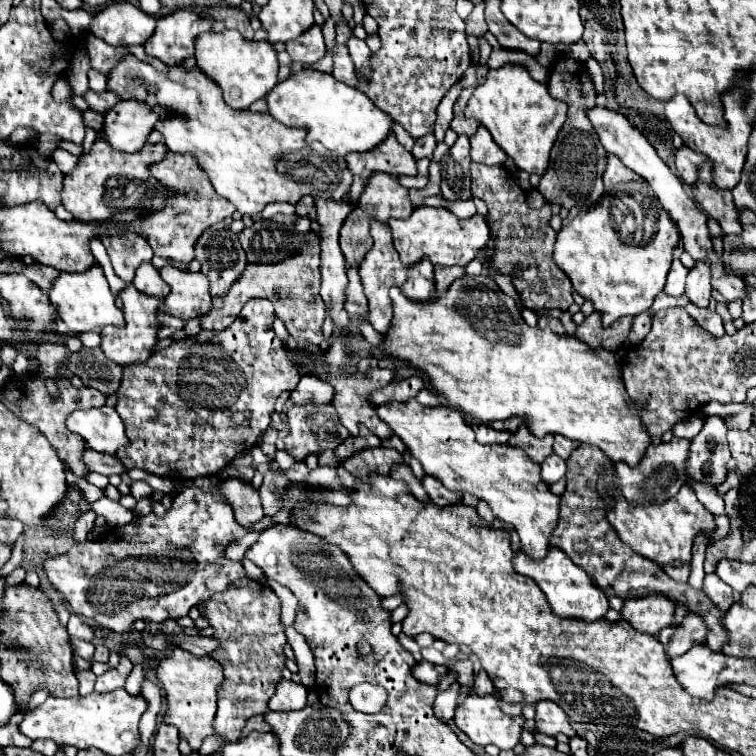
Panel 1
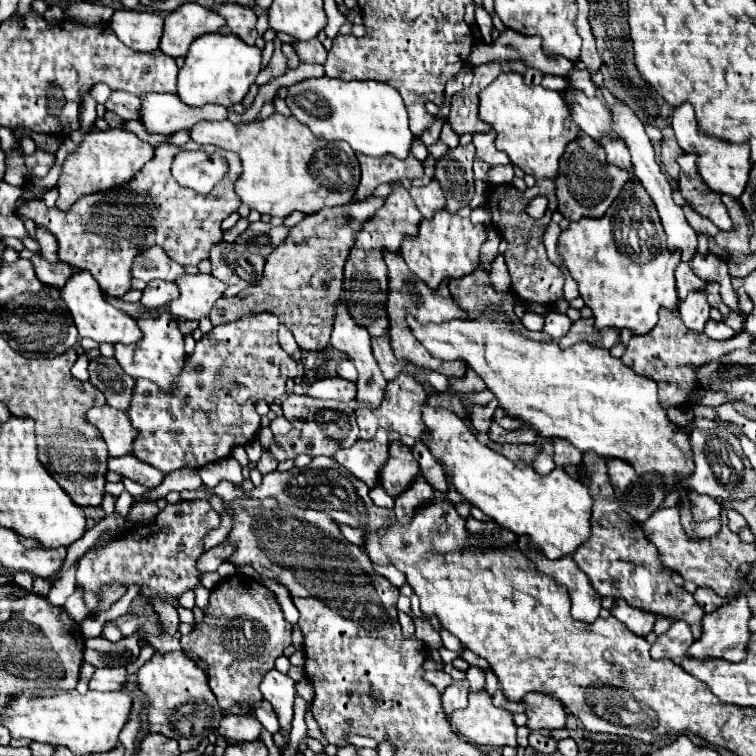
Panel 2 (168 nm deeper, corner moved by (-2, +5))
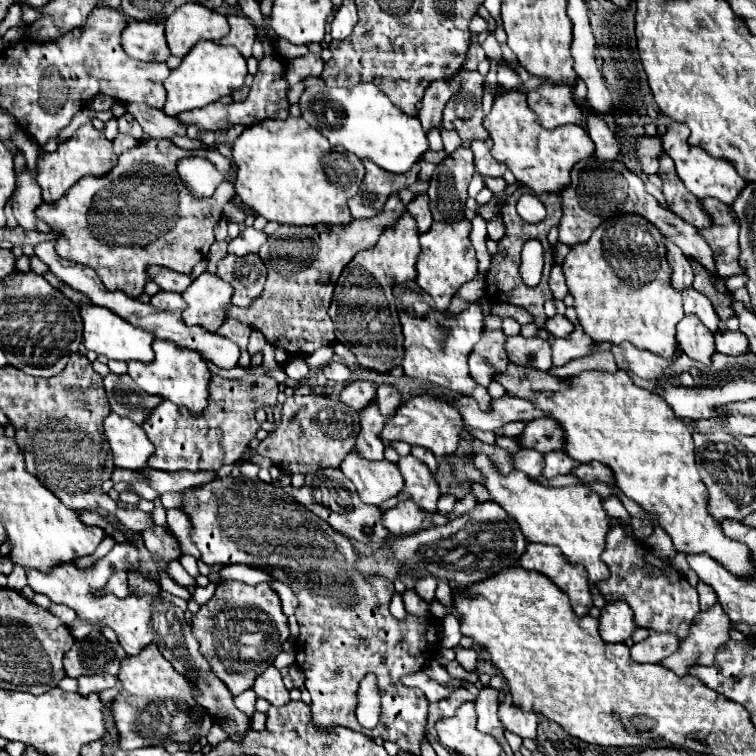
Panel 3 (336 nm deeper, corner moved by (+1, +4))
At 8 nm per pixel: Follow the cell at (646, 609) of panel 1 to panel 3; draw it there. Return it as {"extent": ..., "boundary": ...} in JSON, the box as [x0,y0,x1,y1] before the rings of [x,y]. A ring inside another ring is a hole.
{"extent":[600,604,636,642],"boundary":[[[606,604],[600,616],[600,634],[604,642],[628,642],[636,622],[632,620],[632,608],[628,604]]]}

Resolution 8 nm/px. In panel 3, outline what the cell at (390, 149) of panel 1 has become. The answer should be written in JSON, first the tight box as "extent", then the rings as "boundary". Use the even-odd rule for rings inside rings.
{"extent":[348,160,418,218],"boundary":[[[362,160],[362,164],[366,168],[366,174],[360,192],[352,200],[348,200],[348,208],[354,218],[376,216],[390,194],[408,188],[412,182],[416,182],[418,176],[418,164],[414,164],[408,170],[408,174],[400,174],[400,176],[394,176],[392,172],[384,172],[380,166],[372,164],[370,160]]]}

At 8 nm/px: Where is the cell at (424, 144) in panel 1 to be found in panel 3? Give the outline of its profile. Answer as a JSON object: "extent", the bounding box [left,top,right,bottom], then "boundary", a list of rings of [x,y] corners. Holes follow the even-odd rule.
{"extent":[418,78,460,132],"boundary":[[[456,78],[448,80],[434,80],[422,98],[422,108],[418,110],[418,120],[422,122],[424,132],[430,132],[432,128],[440,128],[440,116],[444,110],[444,104],[450,100],[450,96],[460,88],[460,82]]]}

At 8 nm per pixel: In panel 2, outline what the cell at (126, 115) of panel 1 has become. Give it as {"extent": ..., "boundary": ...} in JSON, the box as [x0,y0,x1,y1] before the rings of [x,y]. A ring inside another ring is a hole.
{"extent":[143,95,227,135],"boundary":[[[143,95],[143,125],[149,133],[171,135],[177,131],[189,131],[199,121],[223,121],[227,119],[227,109],[221,105],[207,107],[187,107],[177,95]]]}

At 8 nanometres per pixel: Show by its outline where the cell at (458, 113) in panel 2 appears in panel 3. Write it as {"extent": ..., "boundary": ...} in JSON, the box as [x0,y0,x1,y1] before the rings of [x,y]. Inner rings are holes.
{"extent":[442,72,488,142],"boundary":[[[464,72],[462,88],[450,98],[444,108],[442,126],[446,130],[456,130],[464,142],[486,140],[488,130],[482,126],[482,82],[478,72]]]}

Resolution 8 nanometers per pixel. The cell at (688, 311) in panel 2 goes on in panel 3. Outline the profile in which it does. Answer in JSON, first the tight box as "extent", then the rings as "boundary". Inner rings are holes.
{"extent":[676,314,716,364],"boundary":[[[686,314],[678,322],[676,338],[680,340],[682,350],[690,358],[694,358],[694,360],[698,360],[702,364],[708,364],[710,356],[716,352],[712,334],[708,332],[708,328],[704,328],[704,324],[700,324],[700,320],[696,320],[696,316],[688,316]]]}

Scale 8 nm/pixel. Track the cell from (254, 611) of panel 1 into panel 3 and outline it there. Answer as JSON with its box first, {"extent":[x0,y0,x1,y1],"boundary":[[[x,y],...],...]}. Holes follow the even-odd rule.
{"extent":[192,582,288,696],"boundary":[[[234,582],[234,592],[226,592],[218,586],[212,600],[200,606],[198,614],[192,618],[192,634],[200,642],[200,650],[212,672],[228,686],[232,696],[238,696],[250,690],[256,676],[272,666],[280,646],[288,638],[288,620],[278,606],[276,592],[268,584],[250,586]],[[236,592],[242,592],[242,596]]]}

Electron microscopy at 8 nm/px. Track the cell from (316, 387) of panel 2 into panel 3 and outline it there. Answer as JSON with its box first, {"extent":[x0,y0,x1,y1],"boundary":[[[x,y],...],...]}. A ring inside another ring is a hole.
{"extent":[340,380,376,410],"boundary":[[[366,380],[352,382],[352,384],[348,384],[348,386],[344,386],[340,390],[340,402],[344,402],[346,406],[350,406],[352,410],[364,408],[374,396],[376,396],[374,384],[366,382]]]}

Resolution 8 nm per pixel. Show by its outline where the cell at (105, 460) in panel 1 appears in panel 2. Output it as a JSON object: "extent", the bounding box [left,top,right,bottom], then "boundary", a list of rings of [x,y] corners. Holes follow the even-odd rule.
{"extent":[109,455,165,487],"boundary":[[[125,455],[123,459],[109,459],[109,469],[145,487],[157,487],[165,477],[159,469],[139,461],[135,455]]]}

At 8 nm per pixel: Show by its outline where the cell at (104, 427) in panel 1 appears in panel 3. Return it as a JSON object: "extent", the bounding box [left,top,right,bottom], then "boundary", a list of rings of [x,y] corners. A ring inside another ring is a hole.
{"extent":[104,412,154,470],"boundary":[[[110,412],[104,418],[104,434],[110,442],[114,464],[120,468],[138,470],[154,452],[154,446],[144,430],[132,420],[118,416],[116,412]]]}

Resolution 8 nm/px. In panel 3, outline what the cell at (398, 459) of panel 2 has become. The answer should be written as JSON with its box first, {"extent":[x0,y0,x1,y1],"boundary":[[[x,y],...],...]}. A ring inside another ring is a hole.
{"extent":[396,454,440,512],"boundary":[[[408,454],[400,456],[398,468],[404,478],[404,490],[396,496],[398,502],[416,498],[416,504],[420,508],[424,508],[426,512],[436,512],[436,500],[440,498],[440,490],[428,466],[416,460],[412,454]]]}

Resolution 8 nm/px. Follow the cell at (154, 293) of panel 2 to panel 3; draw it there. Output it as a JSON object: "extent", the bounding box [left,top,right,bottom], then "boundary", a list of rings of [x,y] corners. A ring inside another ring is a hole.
{"extent":[150,292,186,310],"boundary":[[[158,292],[150,298],[150,304],[160,310],[184,310],[186,302],[178,292]]]}

